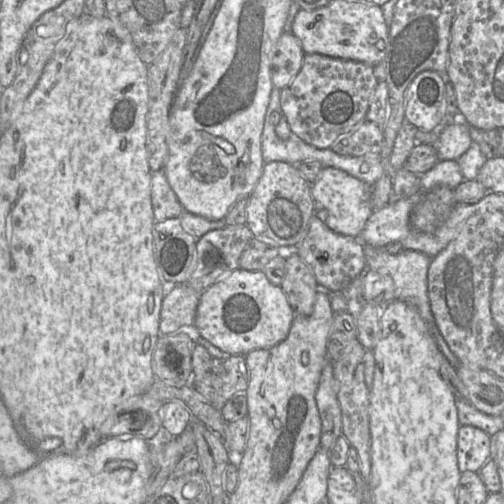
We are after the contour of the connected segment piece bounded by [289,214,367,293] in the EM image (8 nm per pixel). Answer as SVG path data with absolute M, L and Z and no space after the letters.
M315 214L309 221L306 236L296 248L289 249L289 252L293 250L311 267L319 288L328 293L342 291L353 279L363 274L367 268L362 242L358 238L332 231Z

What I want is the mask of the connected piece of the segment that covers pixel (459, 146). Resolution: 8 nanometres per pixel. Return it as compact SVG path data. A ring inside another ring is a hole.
M462 119L441 126L433 144L439 160L457 160L471 145L470 126Z

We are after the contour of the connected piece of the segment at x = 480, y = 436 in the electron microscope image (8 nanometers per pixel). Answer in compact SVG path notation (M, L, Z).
M460 425L457 435L457 464L460 473L479 472L490 457L493 457L491 436L477 427Z

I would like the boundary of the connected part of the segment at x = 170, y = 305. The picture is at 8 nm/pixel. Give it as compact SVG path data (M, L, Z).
M177 284L162 300L159 330L169 335L178 331L191 332L192 338L199 338L194 328L200 294L188 284Z

